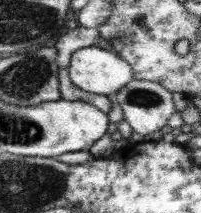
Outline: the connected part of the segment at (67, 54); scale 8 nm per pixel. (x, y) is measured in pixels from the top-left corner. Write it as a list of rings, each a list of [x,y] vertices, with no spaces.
[[[80,26],[69,29],[68,33],[64,33],[60,39],[56,40],[55,48],[59,49],[58,61],[60,61],[58,65],[67,68],[71,55],[75,51],[97,45],[99,41],[102,41],[102,36],[99,35],[97,28],[90,29]]]

